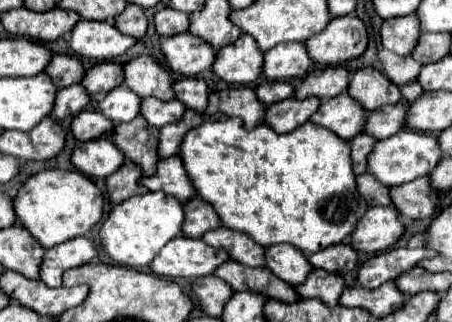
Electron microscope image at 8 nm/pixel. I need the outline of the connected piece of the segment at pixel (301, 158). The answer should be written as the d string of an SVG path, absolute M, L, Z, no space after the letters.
M240 119L206 121L184 135L178 155L182 157L196 195L214 207L222 227L242 231L262 247L290 243L304 255L318 253L328 245L348 241L354 223L358 223L368 209L356 193L356 175L352 173L348 143L328 129L312 123L304 123L292 133L278 135L266 125L256 125L252 131L246 131Z

